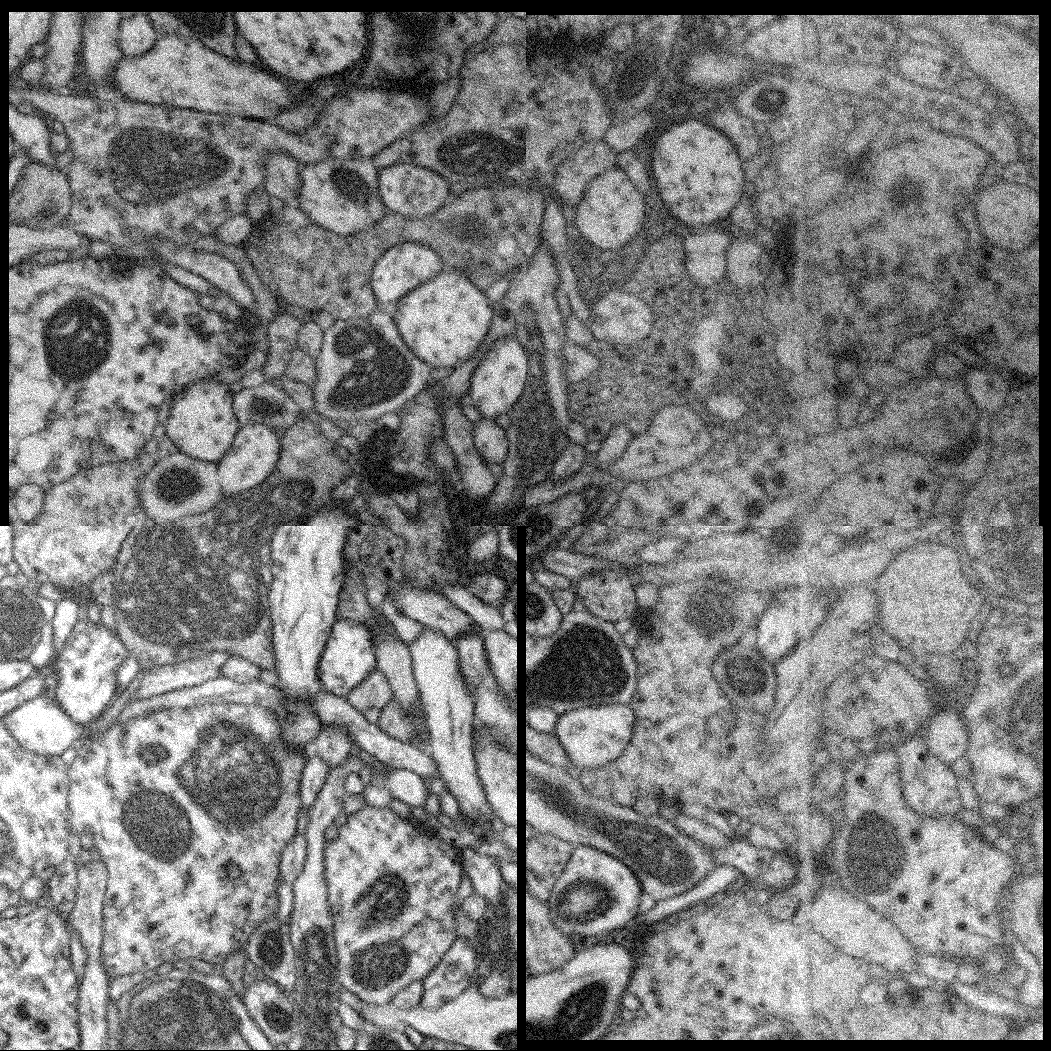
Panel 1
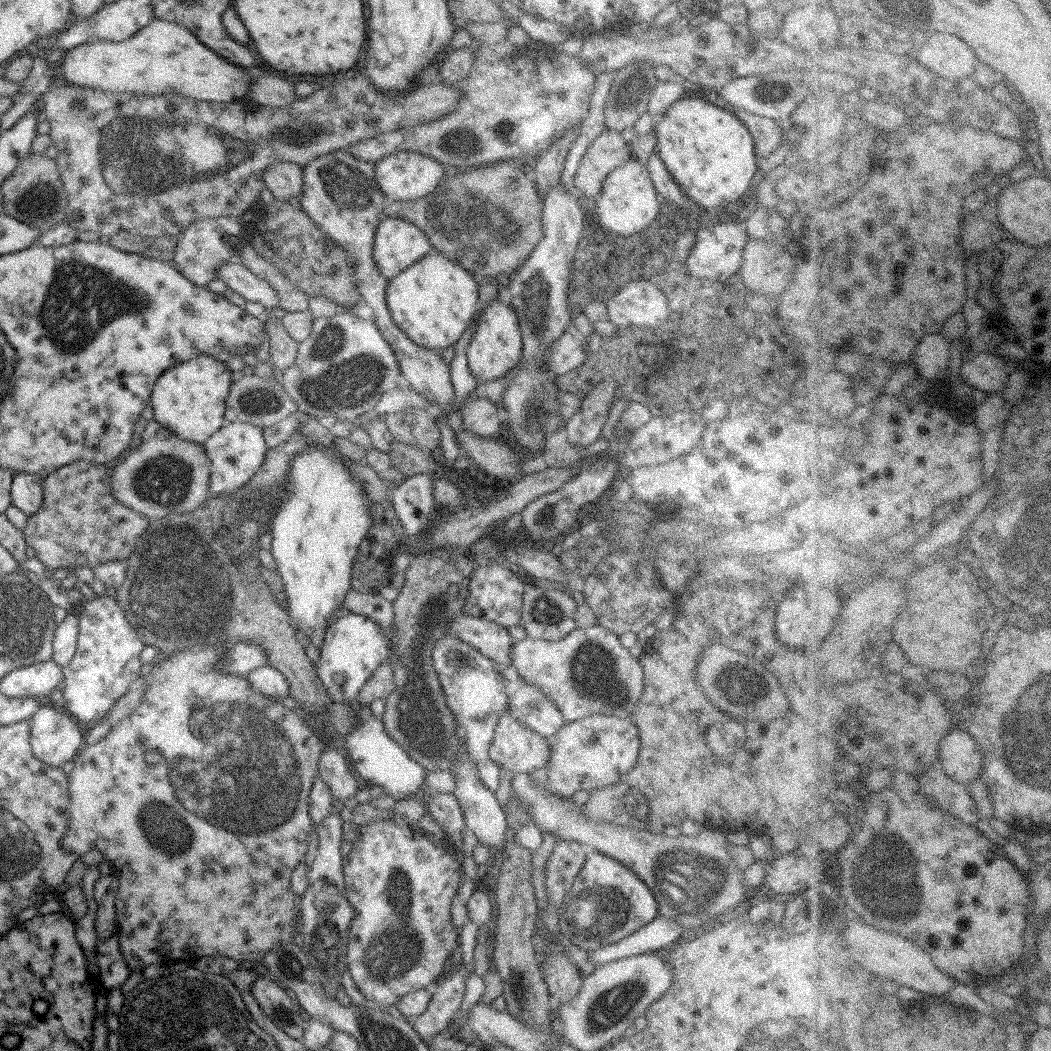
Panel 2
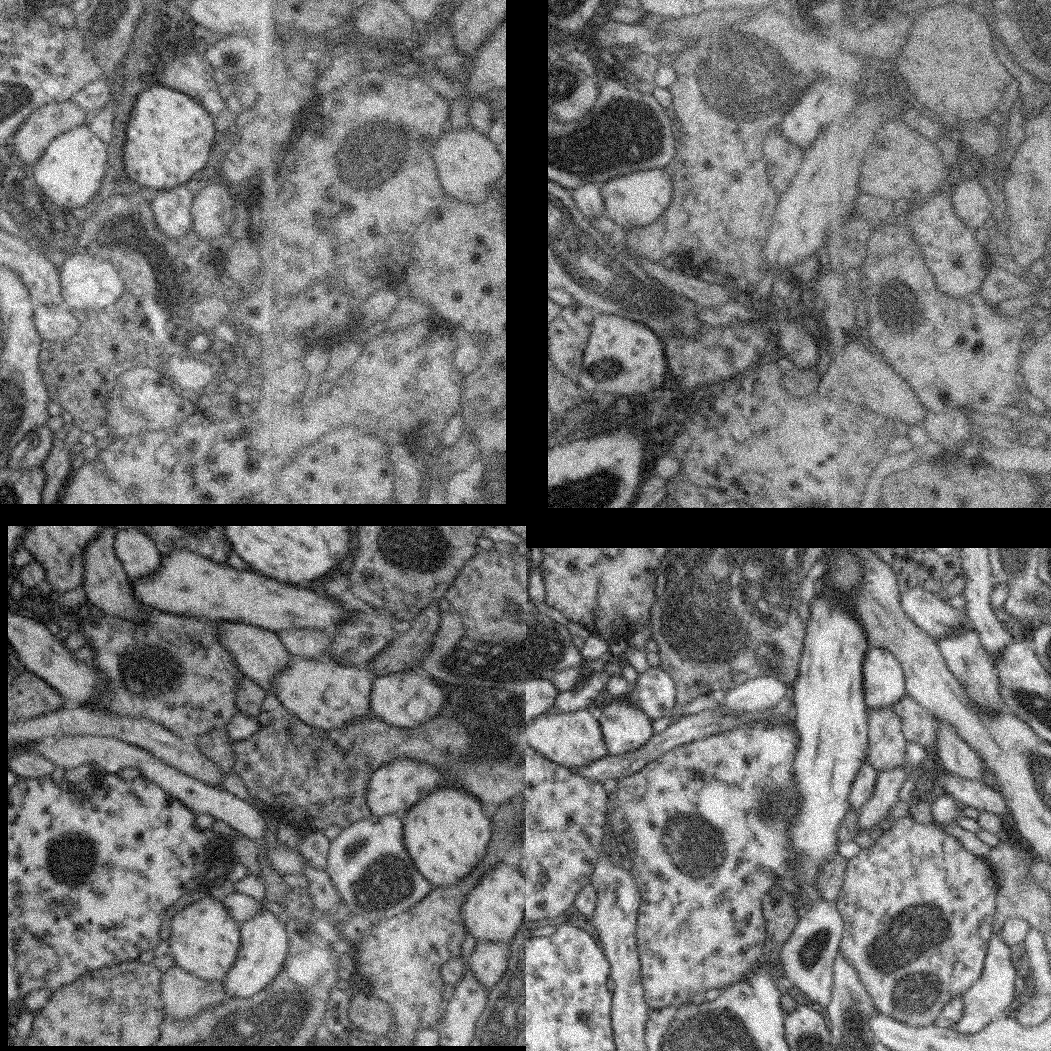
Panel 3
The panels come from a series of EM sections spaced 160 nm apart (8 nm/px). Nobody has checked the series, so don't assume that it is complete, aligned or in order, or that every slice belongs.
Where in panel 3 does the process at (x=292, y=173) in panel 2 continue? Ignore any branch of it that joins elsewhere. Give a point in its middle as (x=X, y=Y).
(x=259, y=654)

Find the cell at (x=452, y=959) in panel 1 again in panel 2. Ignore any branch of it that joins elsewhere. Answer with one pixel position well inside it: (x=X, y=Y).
(x=447, y=996)

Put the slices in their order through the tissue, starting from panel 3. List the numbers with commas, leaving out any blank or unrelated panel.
3, 1, 2

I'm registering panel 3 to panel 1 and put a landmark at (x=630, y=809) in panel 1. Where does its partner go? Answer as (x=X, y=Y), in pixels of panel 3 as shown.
(x=660, y=278)

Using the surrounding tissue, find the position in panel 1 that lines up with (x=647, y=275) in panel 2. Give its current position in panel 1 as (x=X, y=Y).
(x=634, y=289)

